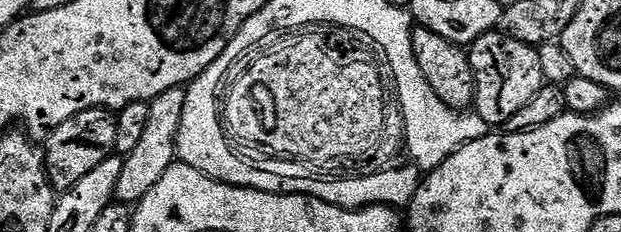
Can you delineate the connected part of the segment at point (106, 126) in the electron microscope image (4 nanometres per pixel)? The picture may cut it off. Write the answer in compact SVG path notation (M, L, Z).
M92 108L75 114L75 118L67 118L63 126L50 132L43 144L45 153L45 173L49 176L49 185L54 193L62 194L71 191L97 167L97 165L116 153L115 130L117 117L110 109Z

